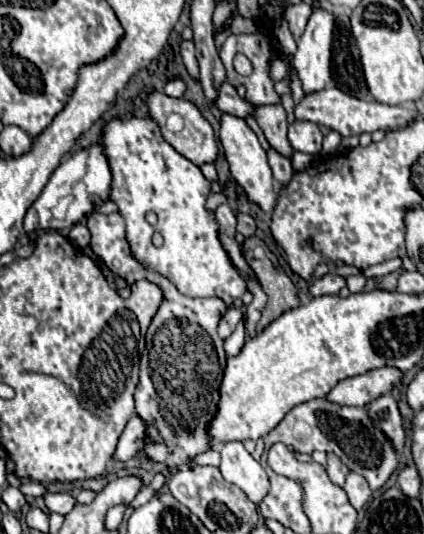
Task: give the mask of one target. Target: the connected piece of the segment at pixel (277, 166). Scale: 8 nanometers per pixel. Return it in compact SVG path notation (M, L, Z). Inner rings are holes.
M274 149L268 151L268 163L272 167L272 173L274 173L274 179L280 187L286 187L288 185L288 179L292 179L294 175L294 169L292 169L292 163L290 159L278 155Z

